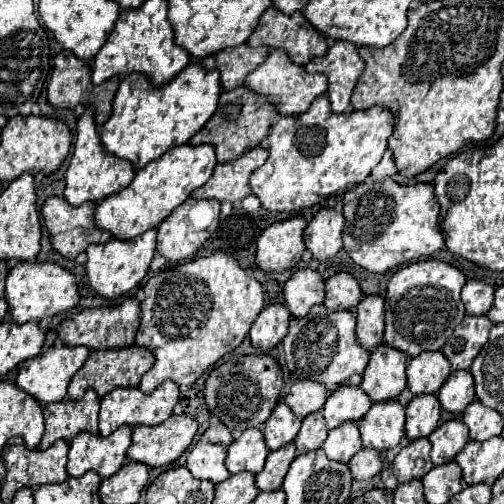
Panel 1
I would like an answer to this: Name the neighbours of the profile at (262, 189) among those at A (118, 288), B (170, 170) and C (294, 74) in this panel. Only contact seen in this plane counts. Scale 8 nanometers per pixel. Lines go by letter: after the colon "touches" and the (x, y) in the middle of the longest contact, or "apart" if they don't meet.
A: apart
B: apart
C: touches (307, 109)

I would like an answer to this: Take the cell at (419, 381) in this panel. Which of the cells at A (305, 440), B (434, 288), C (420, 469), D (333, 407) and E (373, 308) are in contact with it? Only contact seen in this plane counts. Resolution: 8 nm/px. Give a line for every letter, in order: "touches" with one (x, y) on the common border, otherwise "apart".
A: apart
B: touches (424, 352)
C: apart
D: apart
E: apart

